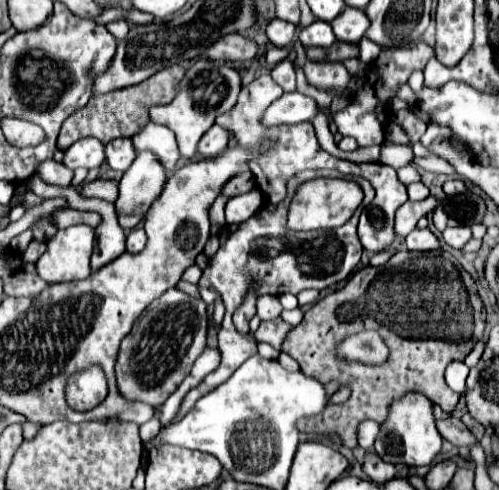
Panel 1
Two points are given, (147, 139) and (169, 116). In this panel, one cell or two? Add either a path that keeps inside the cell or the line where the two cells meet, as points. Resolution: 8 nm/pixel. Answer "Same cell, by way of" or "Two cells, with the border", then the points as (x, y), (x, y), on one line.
Two cells, with the border (150, 120), (172, 130), (175, 134), (178, 148), (183, 154), (184, 161)

